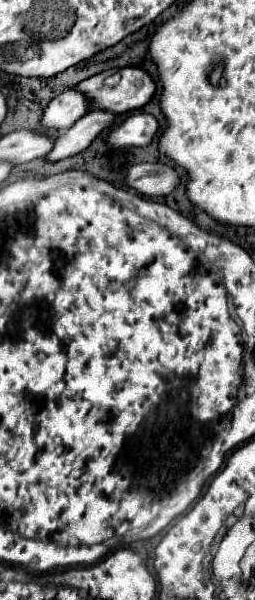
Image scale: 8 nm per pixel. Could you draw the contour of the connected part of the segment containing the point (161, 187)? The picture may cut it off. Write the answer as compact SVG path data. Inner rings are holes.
M139 163L127 169L127 185L145 197L163 197L177 189L181 173L163 163Z

